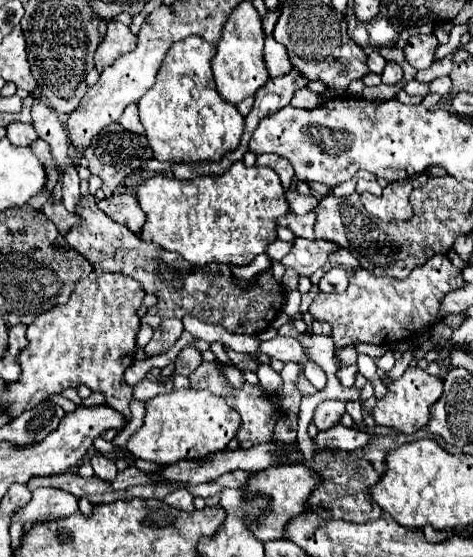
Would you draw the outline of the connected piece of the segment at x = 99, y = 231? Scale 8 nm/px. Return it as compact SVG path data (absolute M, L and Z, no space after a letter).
M81 195L79 207L75 207L75 215L83 219L83 225L73 227L65 239L71 247L75 247L95 271L101 273L123 273L133 279L137 279L147 293L153 293L159 297L159 303L151 307L143 319L143 323L149 323L153 329L161 325L161 321L169 317L185 317L185 315L197 315L199 319L215 325L223 325L231 333L247 333L257 335L265 331L271 321L281 311L285 291L283 287L273 279L271 271L265 271L259 275L259 281L253 289L241 291L231 277L231 271L227 265L191 265L181 255L175 255L171 251L165 251L163 247L155 247L155 243L147 243L139 239L133 231L127 227L115 223L109 219L103 211L99 211L97 201L93 195Z

